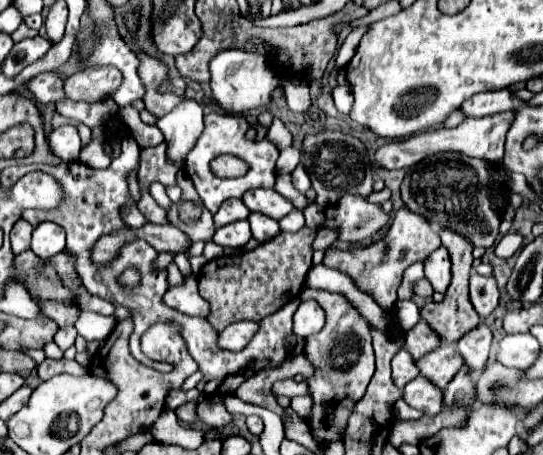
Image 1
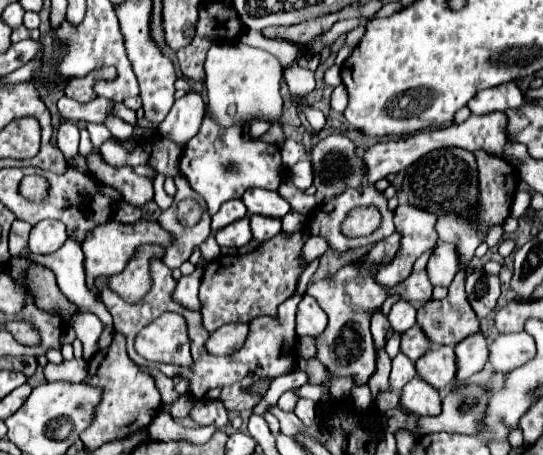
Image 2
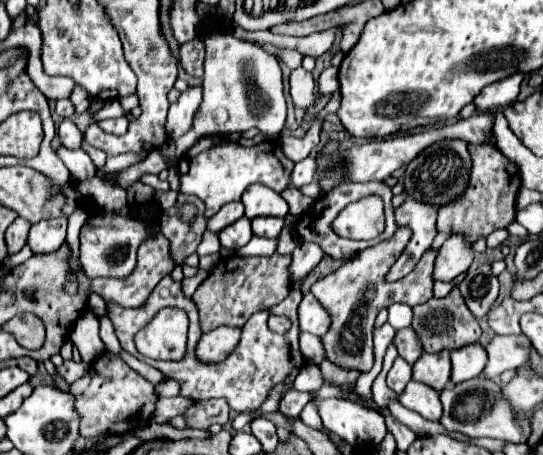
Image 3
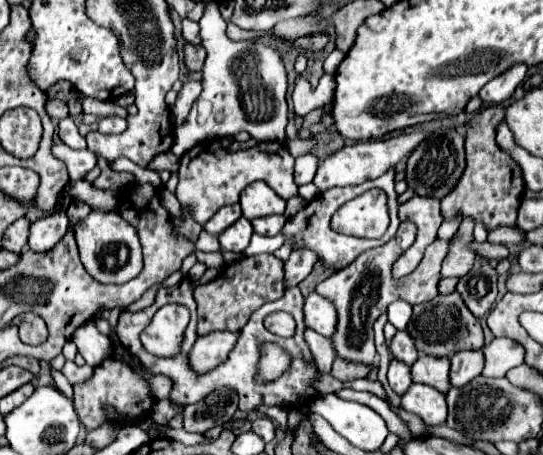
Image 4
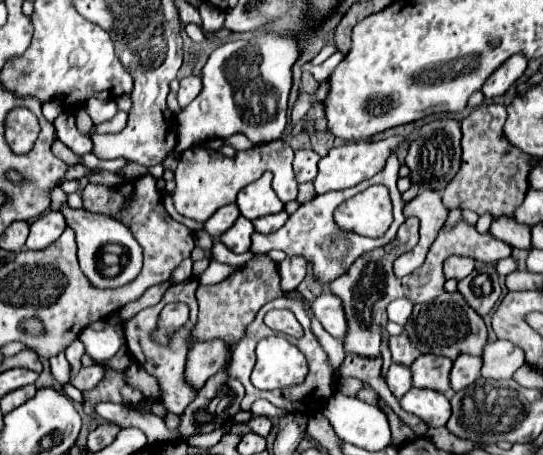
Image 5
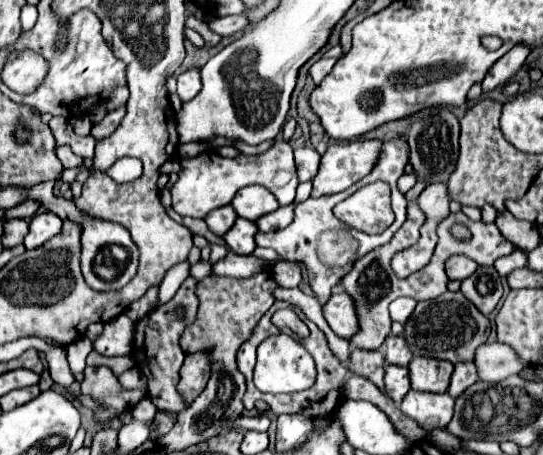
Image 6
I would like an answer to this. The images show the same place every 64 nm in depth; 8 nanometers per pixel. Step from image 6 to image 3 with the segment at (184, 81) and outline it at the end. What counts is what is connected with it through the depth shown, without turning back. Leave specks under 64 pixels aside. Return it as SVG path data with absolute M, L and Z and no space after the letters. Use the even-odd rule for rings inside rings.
M188 86L178 102L174 102L170 106L168 112L168 122L166 122L166 132L170 138L182 136L184 132L188 132L192 128L192 118L196 114L196 110L202 104L202 88L200 86Z

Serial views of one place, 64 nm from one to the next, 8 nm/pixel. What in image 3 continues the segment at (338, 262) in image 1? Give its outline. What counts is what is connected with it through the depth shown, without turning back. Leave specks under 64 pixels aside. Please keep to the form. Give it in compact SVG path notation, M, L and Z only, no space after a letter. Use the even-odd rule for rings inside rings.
M406 200L400 208L396 208L396 224L410 226L414 236L388 272L390 282L410 274L422 254L432 246L436 236L436 212L438 208L432 208L432 204L420 204L418 200Z

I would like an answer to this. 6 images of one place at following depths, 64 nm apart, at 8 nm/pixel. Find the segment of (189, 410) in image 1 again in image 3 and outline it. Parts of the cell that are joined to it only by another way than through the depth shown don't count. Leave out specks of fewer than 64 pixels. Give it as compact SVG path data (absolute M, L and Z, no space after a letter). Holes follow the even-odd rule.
M176 396L176 398L158 398L158 404L156 404L156 412L152 416L154 422L158 424L166 424L170 422L174 416L180 416L192 402L182 398L182 396Z

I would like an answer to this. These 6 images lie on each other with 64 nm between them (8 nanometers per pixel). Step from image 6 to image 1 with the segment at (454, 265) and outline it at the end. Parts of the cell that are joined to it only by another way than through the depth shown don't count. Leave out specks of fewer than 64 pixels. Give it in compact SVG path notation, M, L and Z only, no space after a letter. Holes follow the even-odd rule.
M444 246L436 248L424 262L424 270L426 270L426 278L428 282L432 284L432 288L436 292L446 292L448 284L450 284L450 278L452 278L452 272L450 272L450 256L448 256L448 250Z

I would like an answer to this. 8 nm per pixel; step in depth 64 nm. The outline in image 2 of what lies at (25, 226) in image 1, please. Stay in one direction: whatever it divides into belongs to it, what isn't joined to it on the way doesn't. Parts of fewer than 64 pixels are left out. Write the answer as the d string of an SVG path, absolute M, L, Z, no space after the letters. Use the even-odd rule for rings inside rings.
M14 220L10 234L8 234L8 242L10 242L10 254L18 256L22 254L22 250L28 246L28 234L30 234L30 224L24 220Z

